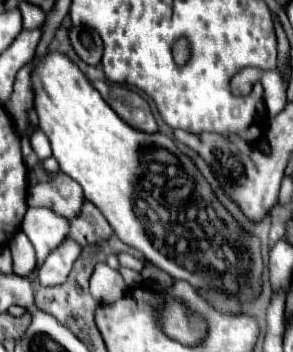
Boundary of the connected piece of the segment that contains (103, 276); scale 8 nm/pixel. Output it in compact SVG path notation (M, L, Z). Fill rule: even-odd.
M100 262L90 278L90 292L92 292L92 296L96 296L98 302L112 304L112 302L124 298L128 288L118 270L112 270L106 262Z

